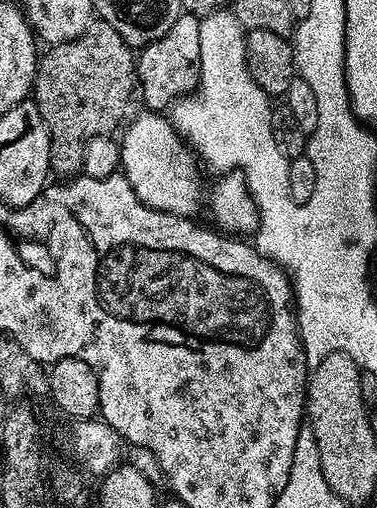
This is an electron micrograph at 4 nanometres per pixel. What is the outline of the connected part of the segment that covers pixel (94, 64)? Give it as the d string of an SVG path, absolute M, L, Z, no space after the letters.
M101 20L91 21L86 33L76 40L68 40L59 46L50 46L39 57L38 70L34 74L32 101L38 106L40 116L50 133L50 169L58 176L74 176L82 169L84 148L92 136L113 135L118 125L123 125L126 101L130 90L136 86L136 54L130 43L123 40L112 24Z

